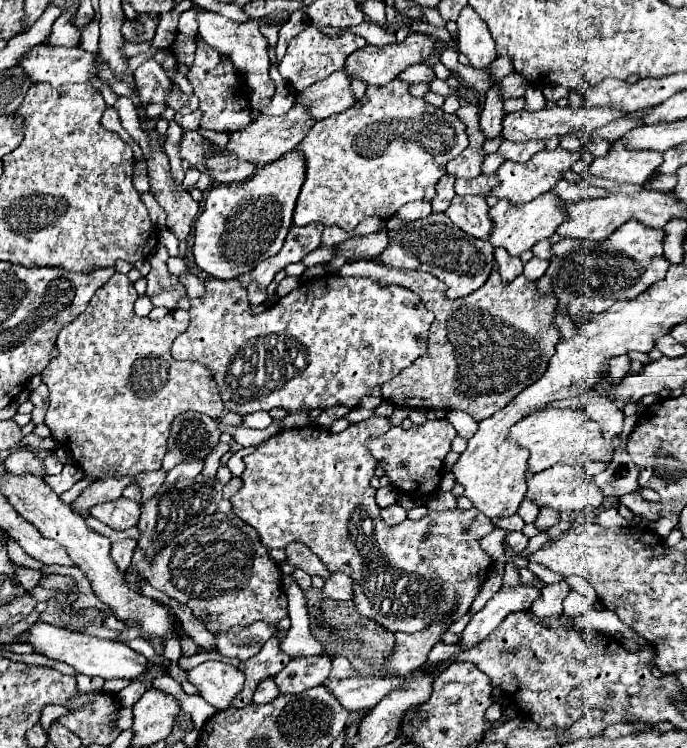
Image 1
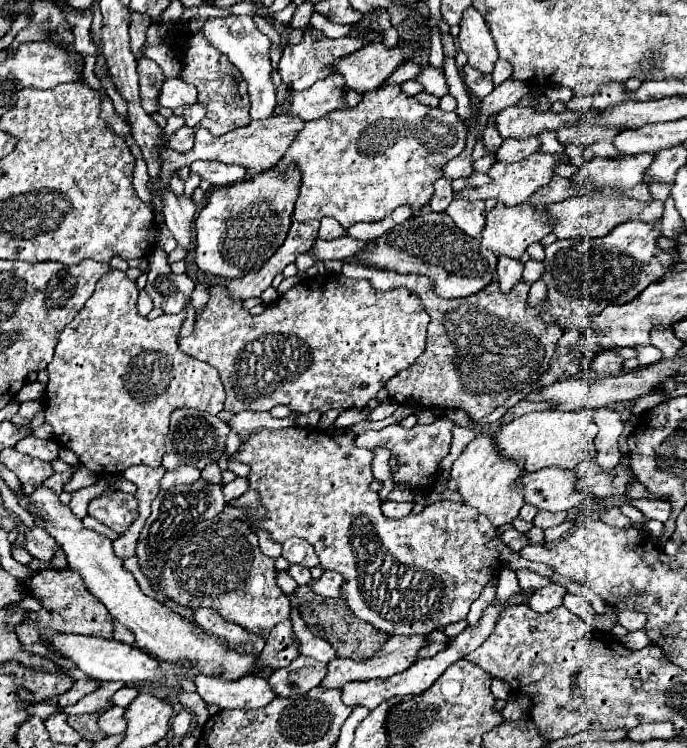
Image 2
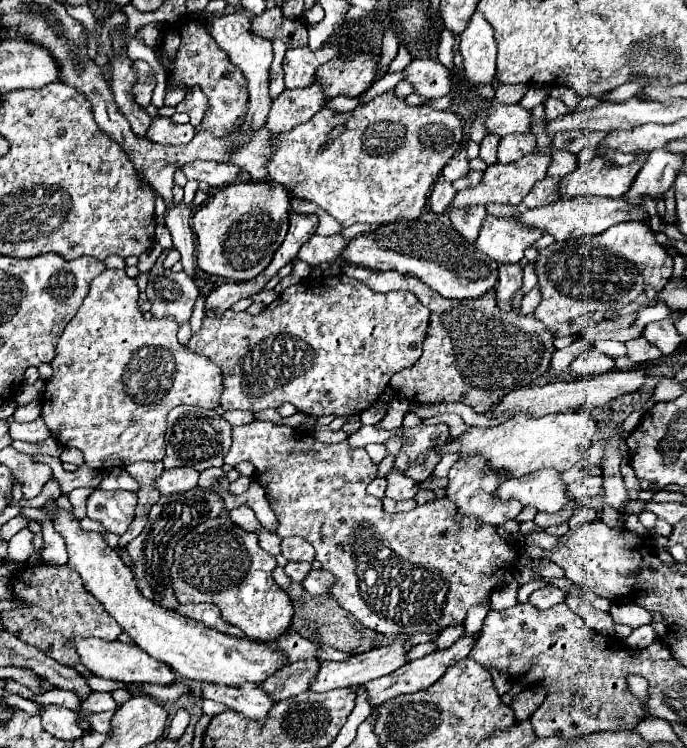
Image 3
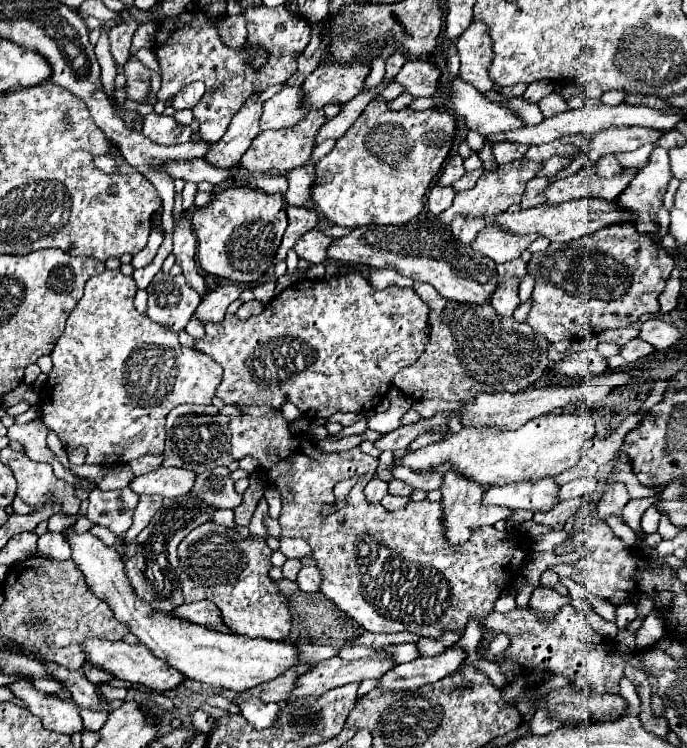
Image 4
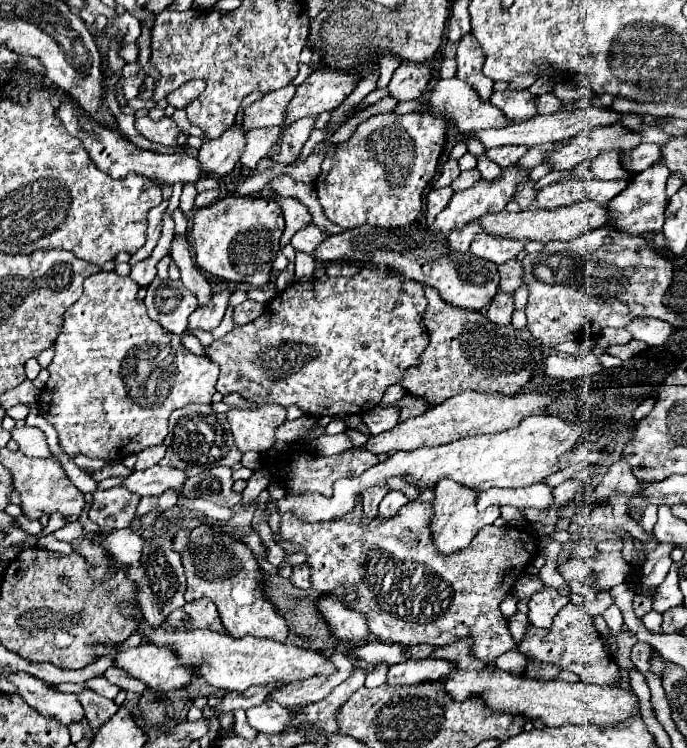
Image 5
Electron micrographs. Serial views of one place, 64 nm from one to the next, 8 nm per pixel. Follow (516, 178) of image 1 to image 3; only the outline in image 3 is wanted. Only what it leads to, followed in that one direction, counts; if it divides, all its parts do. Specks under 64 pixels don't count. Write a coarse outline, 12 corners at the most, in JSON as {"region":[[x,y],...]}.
{"region":[[550,156],[488,166],[450,208],[514,204],[546,176]]}

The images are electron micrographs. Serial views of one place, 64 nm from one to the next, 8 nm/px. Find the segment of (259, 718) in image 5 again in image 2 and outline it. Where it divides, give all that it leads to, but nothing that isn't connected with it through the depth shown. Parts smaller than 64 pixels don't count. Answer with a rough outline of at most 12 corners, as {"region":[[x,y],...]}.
{"region":[[194,674],[206,702],[228,710],[260,710],[272,702],[266,678],[228,682]]}

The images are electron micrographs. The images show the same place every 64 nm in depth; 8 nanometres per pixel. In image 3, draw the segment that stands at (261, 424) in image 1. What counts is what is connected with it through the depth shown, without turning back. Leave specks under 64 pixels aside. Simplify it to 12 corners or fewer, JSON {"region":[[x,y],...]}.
{"region":[[226,410],[224,418],[230,424],[248,424],[254,420],[250,412]]}

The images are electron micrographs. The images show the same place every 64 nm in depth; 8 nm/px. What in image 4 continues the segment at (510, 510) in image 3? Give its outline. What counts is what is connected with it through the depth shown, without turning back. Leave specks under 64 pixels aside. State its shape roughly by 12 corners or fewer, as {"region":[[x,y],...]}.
{"region":[[456,472],[440,486],[444,538],[468,542],[474,528],[506,520],[484,506],[486,488]]}

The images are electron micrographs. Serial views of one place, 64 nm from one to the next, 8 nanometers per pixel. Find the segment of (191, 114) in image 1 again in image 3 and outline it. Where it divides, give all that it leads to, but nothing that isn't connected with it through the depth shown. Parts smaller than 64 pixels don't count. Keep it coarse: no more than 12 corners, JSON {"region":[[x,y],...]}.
{"region":[[192,86],[194,92],[188,92],[182,100],[182,110],[192,118],[202,118],[206,102],[200,86]]}

